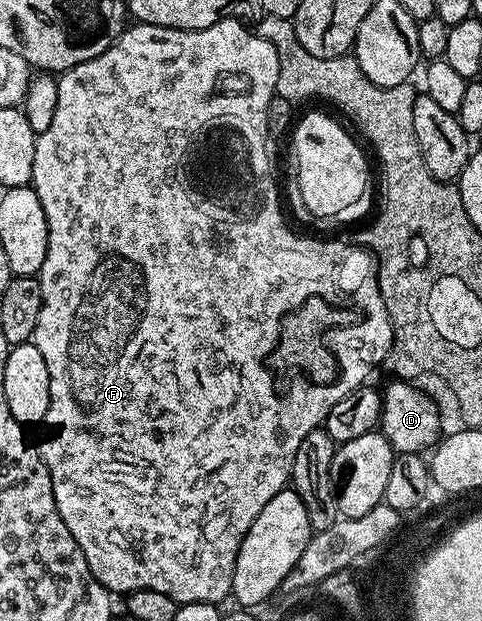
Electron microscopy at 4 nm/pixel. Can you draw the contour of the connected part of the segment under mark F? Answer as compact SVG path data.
M223 17L223 18L222 18L222 19L220 19L220 21L218 21L218 22L217 22L217 23L216 23L216 24L215 24L215 25L211 25L211 26L210 26L210 27L208 27L208 28L207 28L207 29L203 29L203 30L202 30L202 31L180 31L180 30L179 30L179 29L171 29L171 28L170 28L170 27L160 27L160 26L159 26L159 25L151 25L151 24L150 24L150 23L137 23L137 24L136 24L136 25L129 25L129 26L126 26L126 28L125 28L125 32L124 32L124 33L123 33L123 34L122 34L122 35L120 35L120 36L119 36L119 37L118 37L118 38L117 38L117 39L116 39L116 41L115 41L115 42L113 42L113 43L112 43L112 44L111 44L111 46L109 46L109 47L108 47L108 48L107 48L107 50L105 50L105 51L104 51L104 52L103 52L103 53L99 53L99 57L91 57L91 61L83 61L83 62L82 62L82 63L80 63L80 64L79 64L79 65L75 65L75 66L74 66L74 67L73 67L73 68L72 68L72 69L70 69L70 71L63 71L63 72L60 72L60 75L59 75L59 78L58 78L58 79L57 79L57 88L58 88L58 89L59 89L59 101L55 101L55 117L54 117L54 118L53 118L53 119L52 119L52 121L51 121L51 125L47 125L47 129L43 129L43 130L42 130L42 131L40 131L40 133L39 133L39 134L38 134L38 135L37 135L37 144L36 144L36 145L35 145L35 165L34 165L34 166L33 166L33 178L32 178L32 180L31 180L31 186L32 186L32 189L33 189L33 191L34 191L34 193L36 193L36 194L37 194L37 196L38 196L38 197L39 197L39 205L43 205L43 213L44 213L44 214L45 214L45 216L46 216L46 217L47 217L47 229L48 229L48 230L49 230L49 244L48 244L48 245L47 245L47 257L46 257L46 258L45 258L45 260L44 260L44 261L43 261L43 265L42 265L42 266L41 266L41 269L40 269L40 272L39 272L39 278L40 278L40 280L41 280L41 296L42 296L42 297L43 297L43 305L42 305L42 306L41 306L41 308L40 308L40 309L39 309L39 321L38 321L38 322L37 322L37 324L36 324L36 325L35 325L35 333L34 333L34 334L33 334L33 337L32 337L32 340L31 340L31 341L32 341L32 342L33 342L33 343L34 343L34 344L35 344L35 346L37 346L37 348L38 348L38 349L39 349L39 353L43 353L43 361L47 361L47 373L48 373L48 374L49 374L49 376L50 376L50 377L51 377L51 401L50 401L50 402L49 402L49 408L48 408L48 409L47 409L47 417L46 417L46 418L45 418L45 422L44 422L44 424L43 424L43 427L44 427L44 430L45 430L45 429L47 429L47 430L49 430L49 432L47 432L47 433L46 433L46 435L45 435L45 440L43 440L43 441L42 441L42 443L39 443L39 450L40 450L40 452L41 452L41 456L42 456L42 457L43 457L43 461L44 461L44 462L45 462L45 464L46 464L46 465L47 465L47 469L48 469L48 470L49 470L49 472L50 472L50 473L51 473L51 485L52 485L52 486L53 486L53 492L54 492L54 493L55 493L55 505L56 505L56 506L57 506L57 508L58 508L58 509L59 509L59 517L63 517L63 525L67 525L67 529L71 529L71 537L75 537L75 541L76 541L76 542L77 542L77 544L78 544L78 545L79 545L79 549L83 549L83 557L87 557L87 565L91 565L91 573L92 573L92 574L93 574L93 576L94 576L94 577L96 577L96 578L97 578L97 579L98 579L98 581L99 581L99 582L100 582L100 583L101 583L101 584L102 584L102 585L104 585L104 586L105 586L105 588L107 588L107 589L108 589L108 591L109 591L109 592L111 592L111 593L118 593L118 592L117 592L117 591L121 591L121 592L120 592L120 593L128 593L128 592L131 592L131 591L142 591L142 590L143 590L143 589L155 589L155 593L167 593L167 597L171 597L171 598L172 598L172 599L173 599L173 600L175 600L175 602L176 602L176 603L177 603L177 604L179 604L179 605L180 605L180 604L183 604L183 603L216 603L216 604L220 604L220 603L221 603L221 602L222 602L222 600L221 600L221 598L223 598L223 597L224 597L224 595L226 595L226 596L228 596L228 595L229 595L229 594L230 594L230 592L232 592L232 590L233 590L233 574L234 574L234 573L235 573L235 561L236 561L236 560L237 560L237 554L238 554L238 553L239 553L239 549L240 549L240 548L241 548L241 546L242 546L242 545L243 545L243 537L247 537L247 533L248 533L248 532L249 532L249 530L250 530L250 529L251 529L251 525L252 525L252 524L253 524L253 522L254 522L254 521L255 521L255 517L259 517L259 513L260 513L260 512L261 512L261 511L262 511L262 510L263 510L263 505L267 505L267 501L271 501L271 497L275 497L275 493L279 493L279 492L280 492L280 491L284 491L284 490L286 490L286 487L287 487L287 484L288 484L288 483L289 483L289 482L290 482L290 479L291 479L291 476L292 476L292 474L293 474L293 466L294 466L294 465L295 465L295 453L299 453L299 445L303 445L303 437L307 437L307 433L311 433L311 432L312 432L312 431L315 431L315 430L318 430L318 428L320 428L320 427L321 427L321 426L322 426L322 424L324 424L324 422L325 422L325 418L326 418L326 417L327 417L327 413L331 413L331 405L335 405L335 404L337 404L337 403L338 403L338 401L343 401L343 397L347 397L347 393L351 393L351 392L352 392L352 391L354 391L354 389L355 389L355 388L356 388L356 387L359 387L359 386L362 386L362 384L364 384L364 383L365 383L365 382L366 382L366 380L368 380L368 379L365 379L365 378L367 378L367 377L368 377L368 375L369 375L369 374L371 374L371 373L372 373L372 371L373 371L373 366L375 366L375 365L376 365L376 363L381 363L381 362L383 362L383 361L384 361L384 359L385 359L385 362L386 362L386 359L387 359L387 356L388 356L388 355L389 355L389 354L390 354L390 352L392 352L392 349L393 349L393 326L392 326L392 325L391 325L391 321L390 321L390 320L389 320L389 314L388 314L388 313L387 313L387 305L386 305L386 304L385 304L385 302L384 302L384 301L383 301L383 297L382 297L382 296L381 296L381 290L380 290L380 289L379 289L379 281L378 281L378 280L377 280L377 261L376 261L376 259L374 259L374 258L373 258L373 252L372 252L372 251L370 251L370 250L368 250L368 249L366 249L366 248L365 248L365 247L364 247L364 246L361 246L361 245L358 245L358 247L356 247L356 245L355 245L355 244L353 244L353 243L340 243L340 241L339 241L339 240L337 240L337 239L308 239L308 237L307 237L307 236L305 236L305 235L296 235L296 233L295 233L295 232L293 232L293 231L292 231L292 229L291 229L291 228L289 228L289 227L288 227L288 225L287 225L287 224L285 224L285 215L284 215L284 213L283 213L283 212L281 212L281 195L280 195L280 193L279 193L279 192L277 192L277 179L276 179L276 177L275 177L275 176L273 176L273 163L272 163L272 161L271 161L271 160L269 160L269 150L271 150L271 144L270 144L270 141L269 141L269 106L270 106L270 105L271 105L271 101L272 101L272 100L273 100L273 98L275 98L275 96L276 96L276 95L277 95L277 94L278 94L278 92L277 92L277 82L278 82L278 81L279 81L279 53L278 53L278 52L277 52L277 50L276 50L276 49L275 49L275 45L271 45L271 41L267 41L267 40L266 40L266 39L264 39L264 38L263 38L263 37L262 37L262 35L259 35L259 34L257 34L257 32L256 32L256 30L253 30L253 29L250 29L250 28L249 28L249 31L248 31L248 29L247 29L247 28L245 28L245 27L244 27L244 25L243 25L243 24L241 24L241 23L240 23L240 21L239 21L239 20L237 20L237 19L229 19L229 18L230 18L230 17Z

